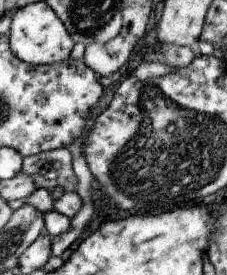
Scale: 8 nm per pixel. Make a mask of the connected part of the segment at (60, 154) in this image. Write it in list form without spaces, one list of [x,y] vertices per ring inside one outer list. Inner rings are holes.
[[[60,148],[24,157],[21,172],[32,176],[38,189],[60,186],[64,192],[76,192],[77,177],[68,149]]]

